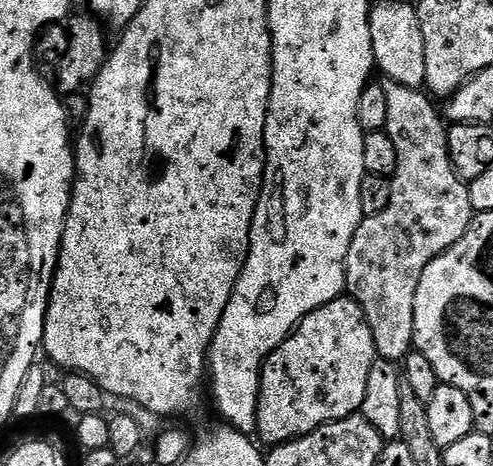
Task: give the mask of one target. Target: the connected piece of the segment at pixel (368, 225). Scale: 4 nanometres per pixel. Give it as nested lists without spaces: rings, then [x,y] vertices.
[[[387,82],[386,88],[385,104],[389,107],[386,131],[397,148],[397,168],[390,179],[393,196],[385,212],[377,212],[377,216],[363,219],[353,236],[353,244],[349,244],[349,256],[345,260],[346,293],[358,304],[361,312],[365,312],[365,320],[373,332],[376,355],[390,362],[402,363],[415,345],[413,300],[417,300],[421,272],[425,272],[425,268],[429,268],[437,256],[444,254],[453,244],[457,244],[457,240],[461,240],[461,236],[465,236],[477,212],[469,200],[468,183],[460,178],[451,163],[447,143],[449,126],[440,107],[438,110],[434,106],[436,103],[432,95],[396,82]]]

